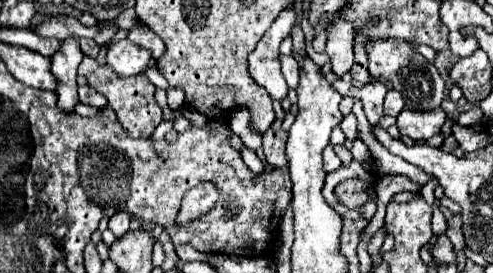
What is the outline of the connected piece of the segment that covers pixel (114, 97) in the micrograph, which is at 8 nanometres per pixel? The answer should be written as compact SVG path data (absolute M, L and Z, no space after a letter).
M84 57L84 63L78 67L78 73L88 79L90 87L94 87L98 93L102 93L108 99L108 107L116 113L116 117L118 117L120 125L124 127L124 131L128 133L128 137L148 139L152 135L152 131L158 127L158 123L162 121L162 109L154 99L156 87L144 77L144 73L140 73L138 77L120 79L120 77L116 77L116 73L112 69L108 69L108 65L98 65L96 59L92 59L92 57Z

